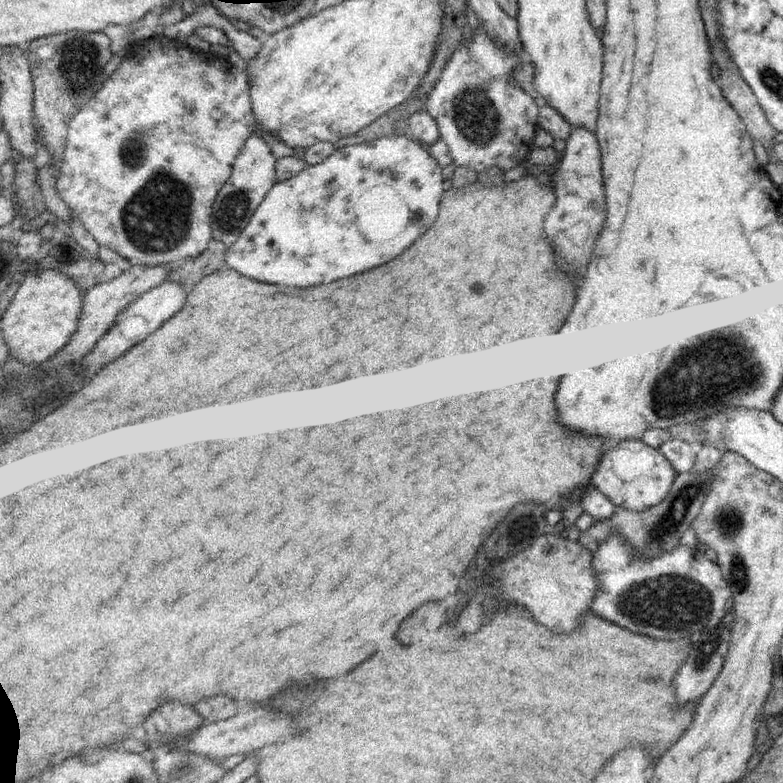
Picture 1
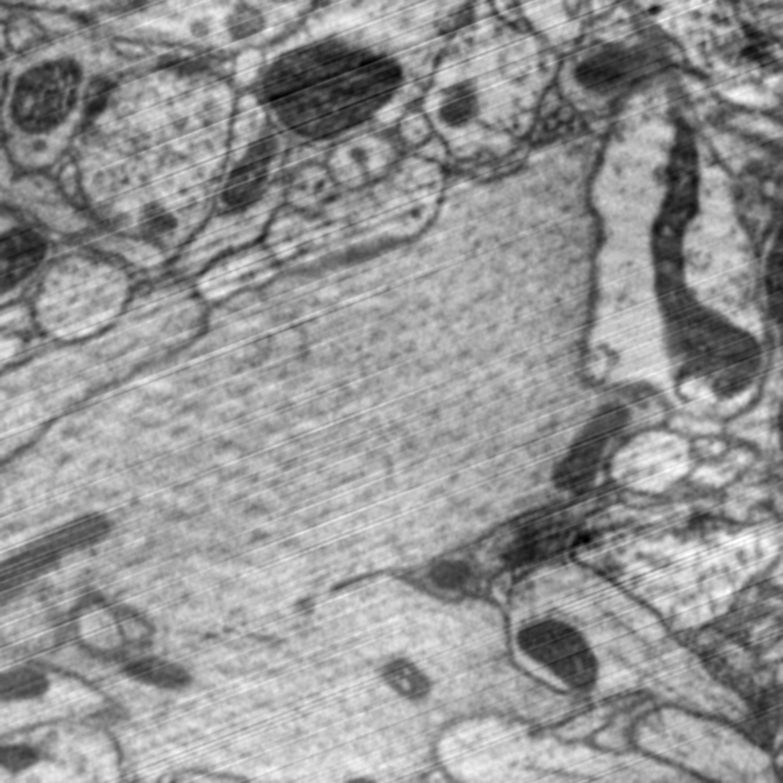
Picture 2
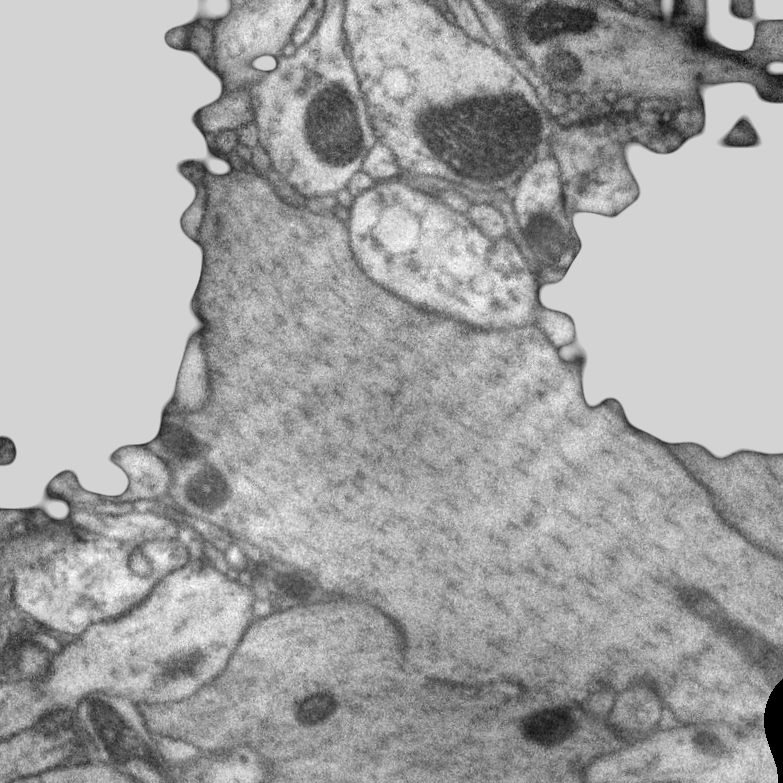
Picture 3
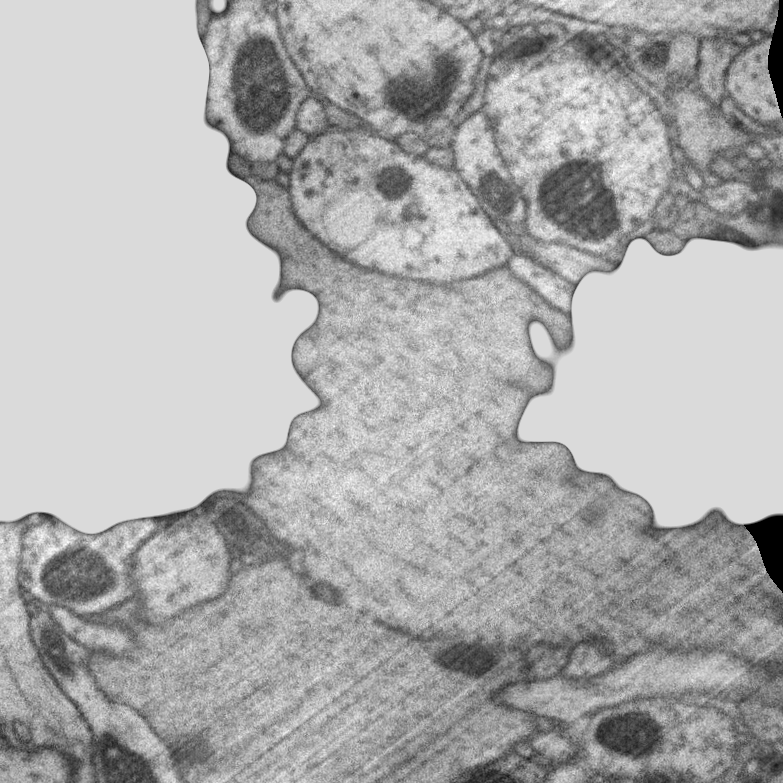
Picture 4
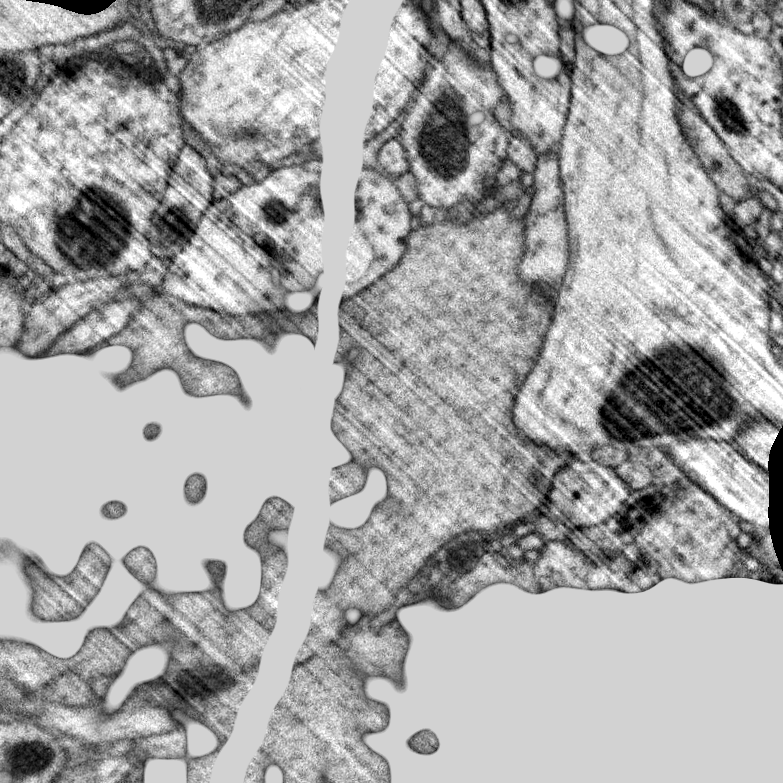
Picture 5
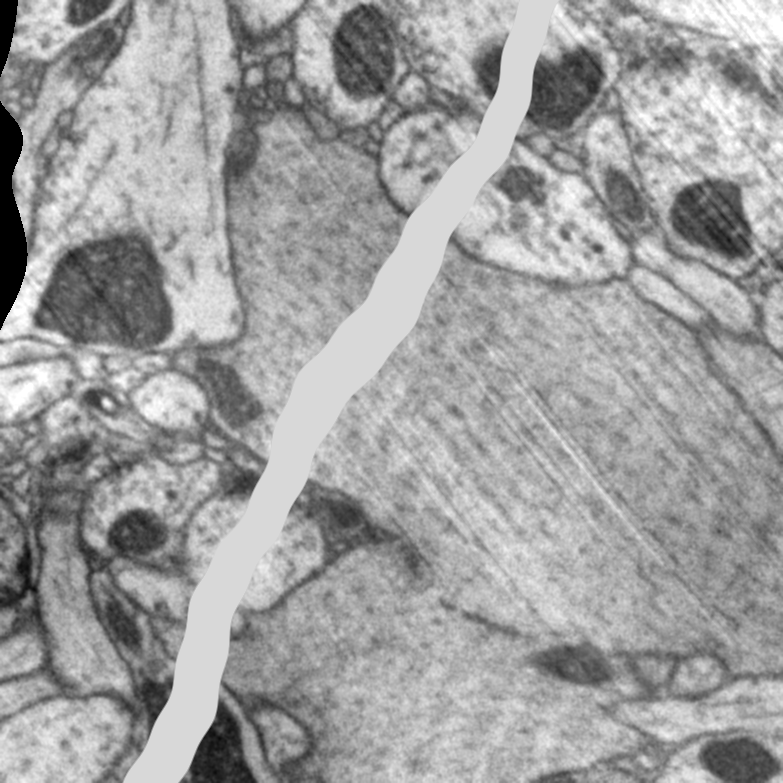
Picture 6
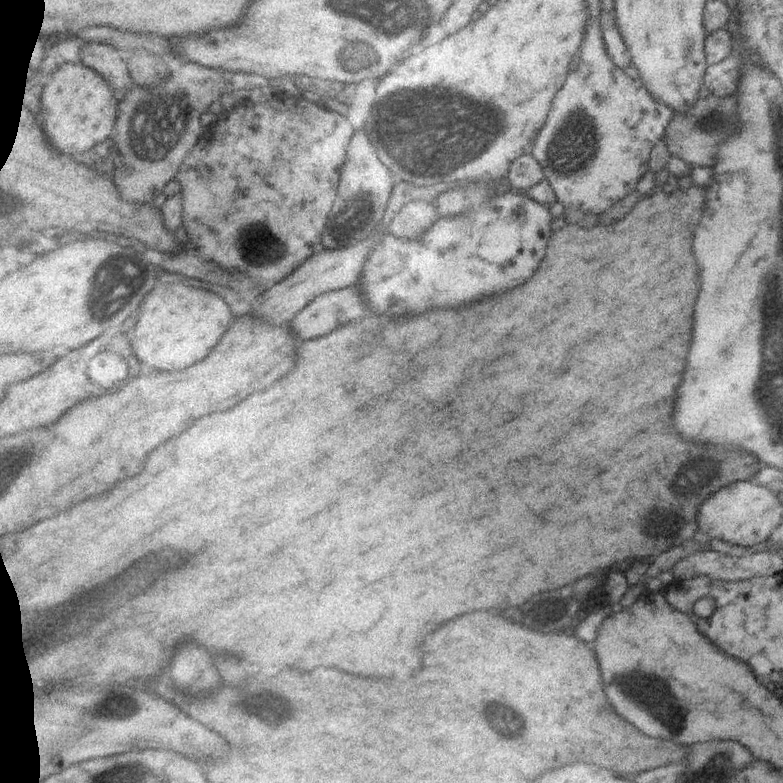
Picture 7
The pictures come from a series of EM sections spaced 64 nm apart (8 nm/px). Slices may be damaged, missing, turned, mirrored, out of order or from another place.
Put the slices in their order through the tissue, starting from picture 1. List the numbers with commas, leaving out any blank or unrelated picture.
1, 5, 4, 6, 3, 7, 2

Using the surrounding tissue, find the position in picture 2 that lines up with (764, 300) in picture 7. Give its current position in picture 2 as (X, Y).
(659, 250)

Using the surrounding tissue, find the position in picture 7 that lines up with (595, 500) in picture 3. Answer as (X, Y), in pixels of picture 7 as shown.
(265, 480)

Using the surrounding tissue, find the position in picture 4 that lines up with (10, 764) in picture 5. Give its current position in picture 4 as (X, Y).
(639, 742)

